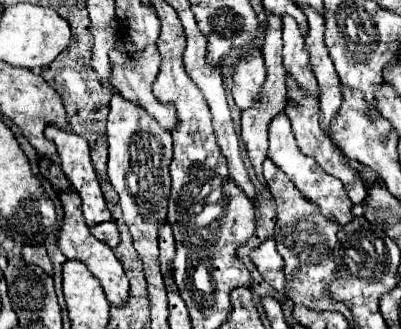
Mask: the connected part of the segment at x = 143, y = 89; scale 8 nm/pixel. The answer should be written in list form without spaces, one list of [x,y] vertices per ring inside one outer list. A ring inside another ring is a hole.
[[[125,39],[123,43],[119,43],[119,49],[115,49],[115,53],[111,53],[111,61],[115,61],[115,69],[113,69],[113,79],[111,83],[115,85],[115,91],[119,91],[127,101],[133,101],[137,103],[139,107],[143,107],[149,115],[153,115],[159,125],[167,131],[175,129],[181,125],[181,121],[177,119],[177,113],[175,113],[175,105],[171,103],[161,103],[153,91],[151,91],[151,85],[159,73],[159,65],[161,65],[161,57],[159,57],[159,51],[155,47],[151,49],[145,49],[145,51],[137,51],[133,45],[129,45],[129,41]]]

